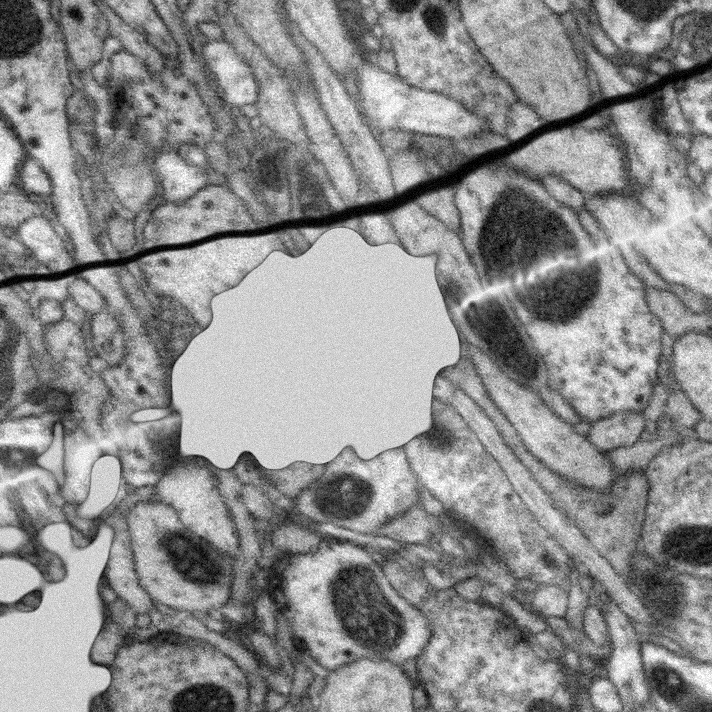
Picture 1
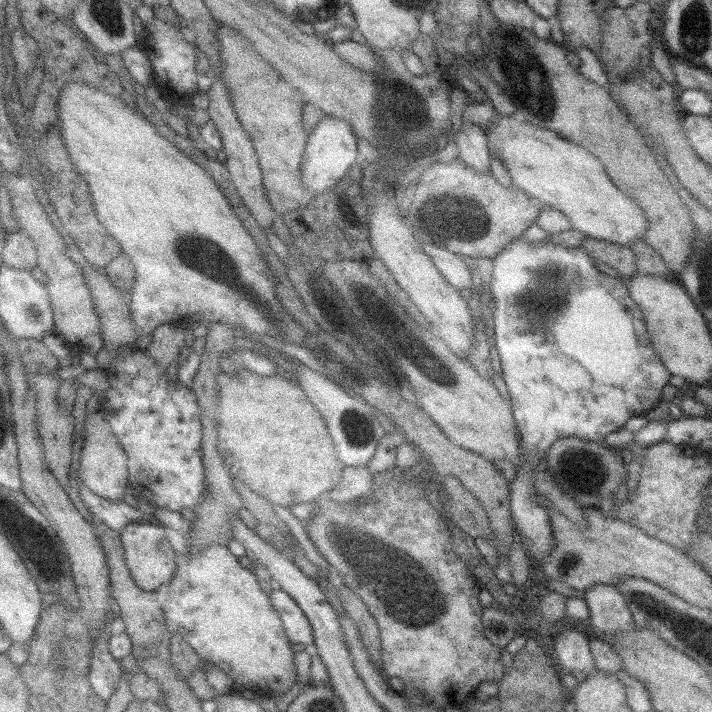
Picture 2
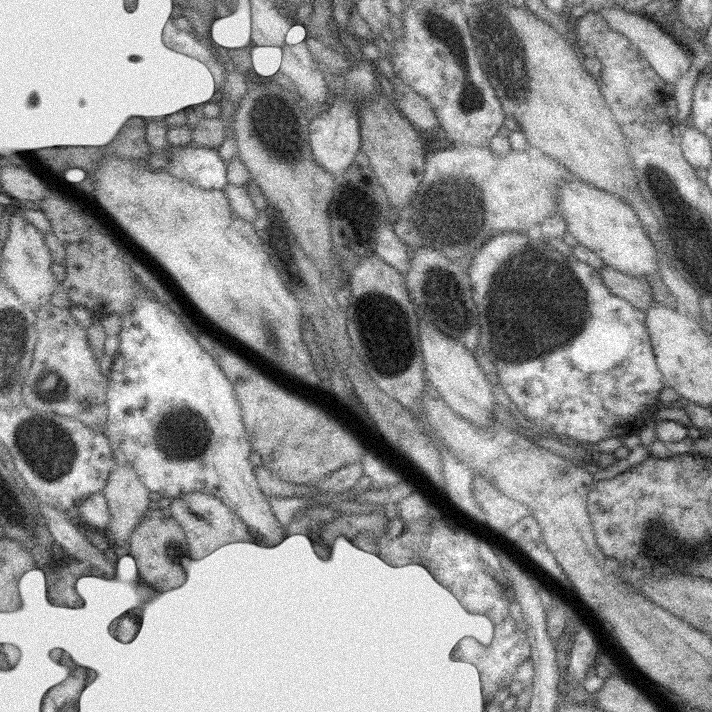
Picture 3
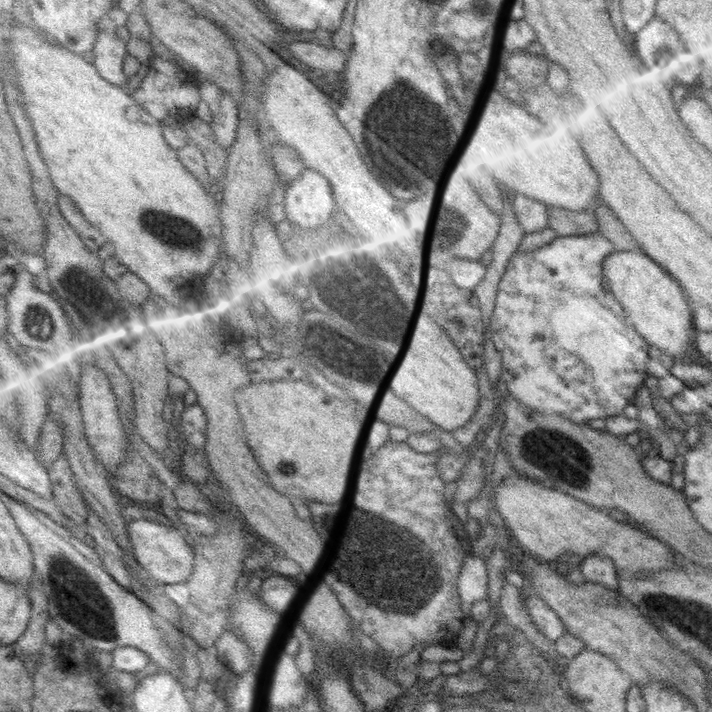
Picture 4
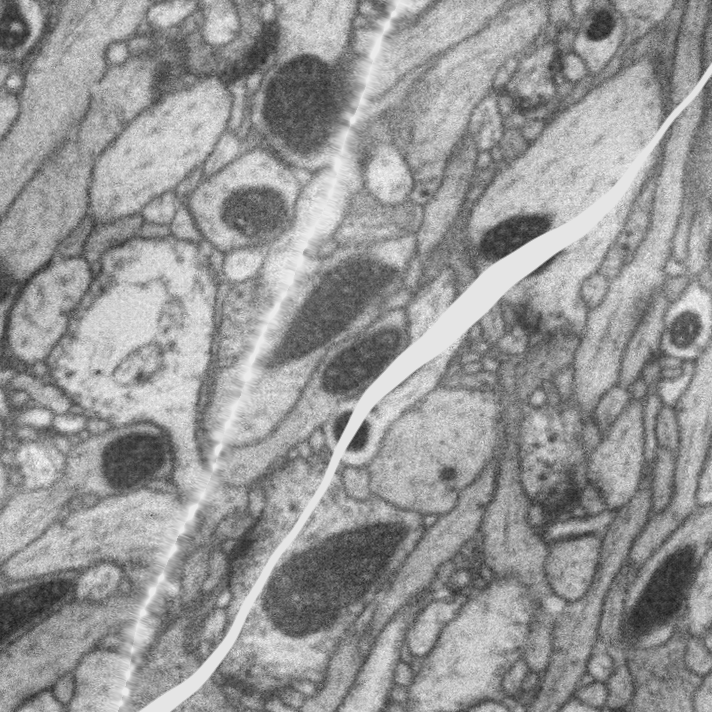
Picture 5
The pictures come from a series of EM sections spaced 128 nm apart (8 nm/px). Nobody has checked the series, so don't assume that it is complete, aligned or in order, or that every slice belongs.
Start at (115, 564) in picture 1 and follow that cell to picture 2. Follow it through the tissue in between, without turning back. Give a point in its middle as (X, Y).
(104, 466)

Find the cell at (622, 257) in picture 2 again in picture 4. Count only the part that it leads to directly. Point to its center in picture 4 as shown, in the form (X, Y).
(566, 223)

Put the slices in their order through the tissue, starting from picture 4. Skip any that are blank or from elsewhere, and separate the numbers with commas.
4, 5, 2, 3, 1

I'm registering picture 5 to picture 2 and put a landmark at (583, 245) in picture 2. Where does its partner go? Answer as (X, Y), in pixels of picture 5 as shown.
(127, 237)

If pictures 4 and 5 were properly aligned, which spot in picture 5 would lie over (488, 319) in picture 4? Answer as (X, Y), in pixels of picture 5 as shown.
(214, 316)

